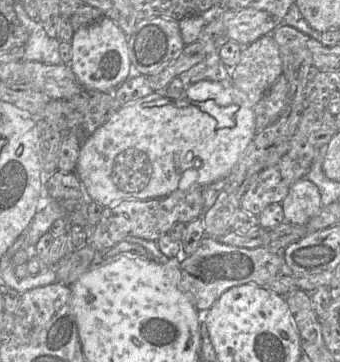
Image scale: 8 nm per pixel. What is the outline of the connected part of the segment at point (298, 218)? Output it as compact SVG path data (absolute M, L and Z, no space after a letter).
M307 177L296 181L281 202L285 222L305 225L323 208L319 188Z

